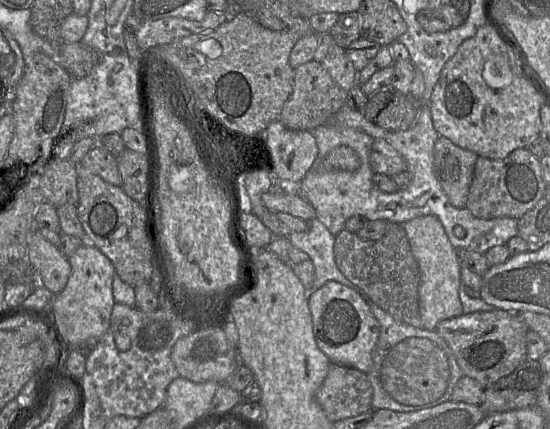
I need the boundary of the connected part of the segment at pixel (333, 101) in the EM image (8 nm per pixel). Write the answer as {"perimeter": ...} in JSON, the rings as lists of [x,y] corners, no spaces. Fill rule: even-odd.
{"perimeter":[[[311,60],[295,68],[293,91],[279,120],[291,130],[309,130],[327,123],[346,104],[347,92],[330,76],[321,62]]]}

